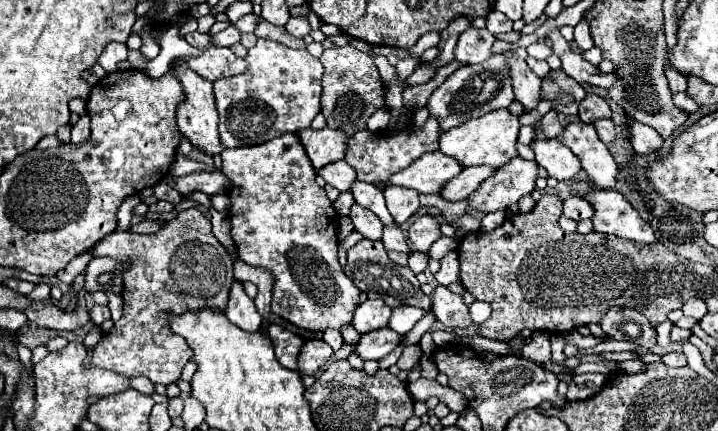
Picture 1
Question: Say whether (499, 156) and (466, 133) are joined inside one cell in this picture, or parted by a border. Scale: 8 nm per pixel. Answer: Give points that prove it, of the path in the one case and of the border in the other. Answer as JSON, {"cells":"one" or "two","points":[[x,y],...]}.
{"cells":"one","points":[[482,138]]}

